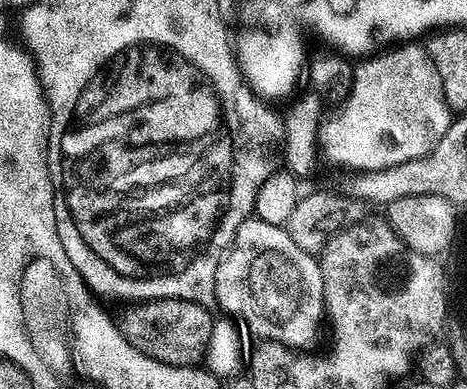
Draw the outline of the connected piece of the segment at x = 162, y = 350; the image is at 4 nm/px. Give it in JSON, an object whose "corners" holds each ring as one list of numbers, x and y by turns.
{"corners":[[165,298,131,302,124,308,127,309,123,317,117,320,119,330,133,347,141,350,141,354,169,366,195,366,204,359,204,348,210,340,213,323,213,316,206,307,193,301]]}

